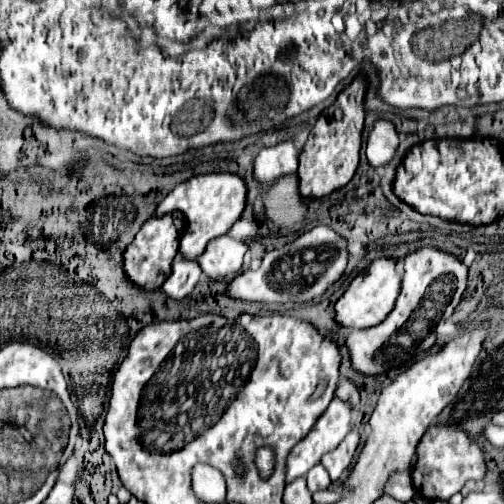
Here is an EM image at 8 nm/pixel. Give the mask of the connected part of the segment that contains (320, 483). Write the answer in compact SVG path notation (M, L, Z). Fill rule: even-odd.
M315 465L309 473L307 473L307 487L311 493L315 491L323 491L331 485L331 479L329 479L329 473L325 471L323 465Z

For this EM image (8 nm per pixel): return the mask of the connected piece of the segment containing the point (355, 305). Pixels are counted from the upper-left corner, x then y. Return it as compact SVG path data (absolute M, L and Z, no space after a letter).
M375 259L361 271L349 285L349 289L335 303L335 323L345 329L369 329L379 325L391 311L401 287L401 277L397 273L397 259Z

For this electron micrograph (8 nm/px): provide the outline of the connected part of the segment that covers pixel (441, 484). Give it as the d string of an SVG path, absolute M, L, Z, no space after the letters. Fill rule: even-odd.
M431 425L417 447L417 455L419 459L417 465L413 467L413 483L417 491L429 501L451 499L455 493L463 489L463 485L469 479L479 481L485 477L487 471L483 451L477 445L477 441L455 425Z

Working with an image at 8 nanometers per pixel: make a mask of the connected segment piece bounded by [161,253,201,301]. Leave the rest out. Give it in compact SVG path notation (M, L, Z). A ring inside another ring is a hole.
M181 253L175 255L173 259L173 267L171 267L171 275L167 277L167 281L161 285L161 291L169 297L169 299L175 299L175 301L181 301L185 299L193 287L197 285L201 277L201 269L195 261L185 261L181 257Z

